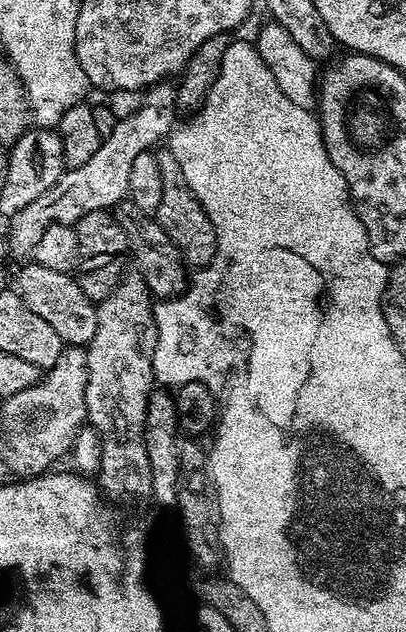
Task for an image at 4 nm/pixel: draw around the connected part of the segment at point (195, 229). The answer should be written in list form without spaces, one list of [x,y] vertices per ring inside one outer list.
[[[159,149],[155,153],[155,158],[160,168],[163,185],[156,220],[160,224],[160,228],[164,228],[164,232],[168,232],[168,240],[172,240],[172,244],[176,244],[176,248],[182,254],[182,261],[186,263],[187,267],[206,266],[218,254],[216,232],[212,228],[212,220],[208,220],[200,200],[196,200],[196,196],[188,188],[188,180],[184,180],[184,172],[180,169],[176,156],[172,156],[170,149]]]

